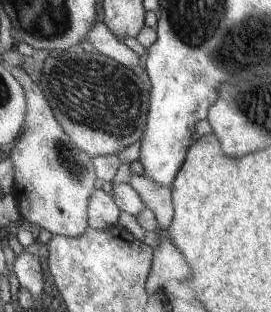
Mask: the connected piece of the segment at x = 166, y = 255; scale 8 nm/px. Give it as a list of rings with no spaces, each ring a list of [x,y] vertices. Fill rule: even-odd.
[[[156,229],[161,235],[161,245],[155,249],[155,259],[153,260],[153,269],[147,280],[147,294],[159,295],[163,283],[169,280],[186,282],[190,278],[190,267],[187,261],[172,246],[167,235],[167,229]]]

